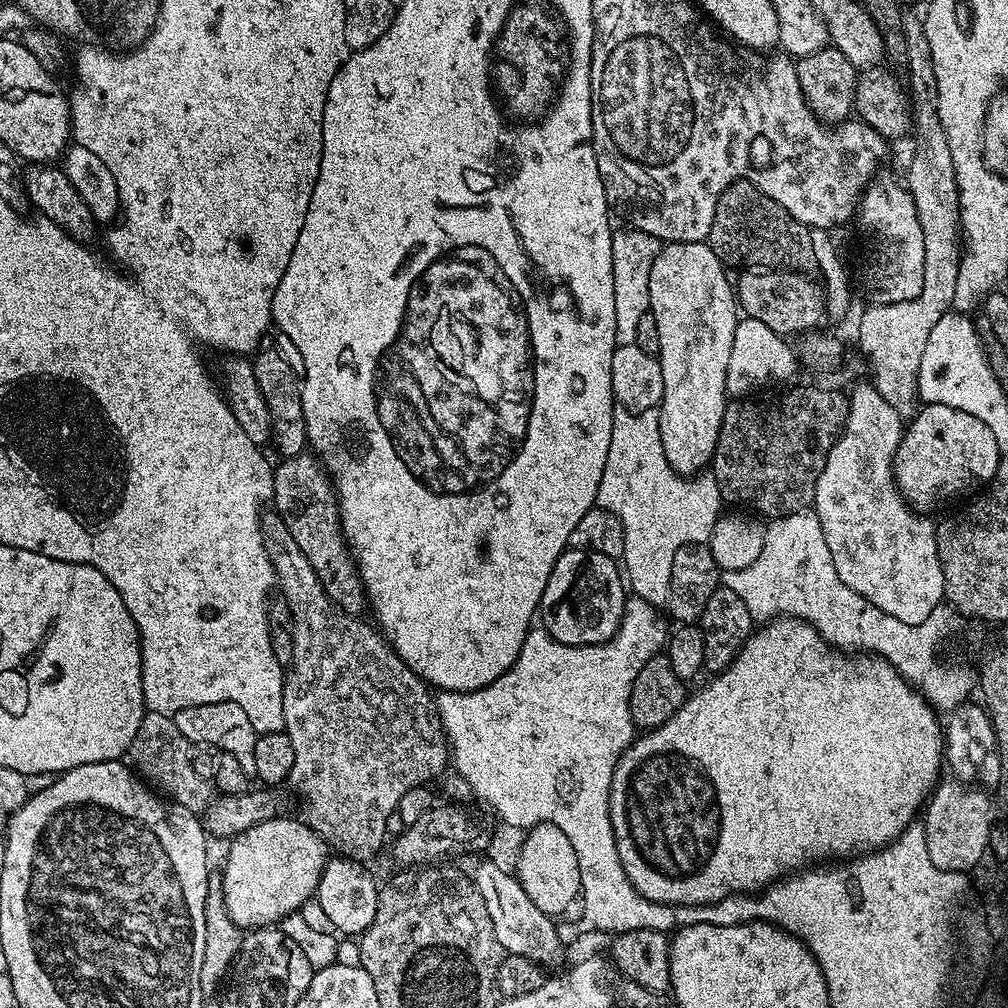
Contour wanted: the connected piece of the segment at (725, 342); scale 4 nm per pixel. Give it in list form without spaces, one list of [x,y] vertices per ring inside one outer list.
[[[702,240],[665,243],[650,267],[649,306],[658,326],[658,359],[664,387],[664,396],[658,405],[660,437],[670,466],[685,478],[695,477],[711,465],[724,421],[724,409],[730,403],[726,370],[730,366],[730,346],[734,346],[738,301],[733,281],[728,281],[724,272],[727,272],[726,265],[720,261],[718,254],[714,254],[711,244]]]

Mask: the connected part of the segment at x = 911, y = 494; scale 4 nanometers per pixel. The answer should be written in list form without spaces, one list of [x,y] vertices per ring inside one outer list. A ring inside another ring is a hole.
[[[924,404],[916,415],[911,417],[903,436],[900,437],[900,445],[892,457],[892,473],[904,499],[915,511],[928,514],[931,513],[931,508],[962,495],[967,488],[972,488],[975,484],[987,485],[998,470],[1001,455],[1000,441],[990,431],[990,426],[986,426],[986,422],[978,422],[974,414],[966,414],[966,410],[954,410],[954,406]]]

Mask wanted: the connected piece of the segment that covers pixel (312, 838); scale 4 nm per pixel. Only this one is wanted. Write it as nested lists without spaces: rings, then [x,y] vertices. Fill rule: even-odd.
[[[303,819],[267,820],[258,826],[250,826],[241,836],[235,837],[228,848],[228,857],[224,860],[224,901],[230,918],[241,930],[266,928],[279,925],[281,920],[292,912],[298,912],[304,903],[313,899],[319,886],[319,878],[326,861],[326,845],[320,835]]]

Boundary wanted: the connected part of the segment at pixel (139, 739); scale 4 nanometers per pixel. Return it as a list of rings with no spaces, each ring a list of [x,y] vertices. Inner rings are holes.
[[[145,711],[138,726],[138,734],[134,734],[134,742],[128,747],[126,756],[131,767],[157,793],[163,794],[173,804],[181,804],[186,810],[200,814],[212,803],[214,789],[208,783],[207,775],[203,771],[200,773],[192,765],[191,751],[193,752],[193,749],[182,734],[182,730],[178,730],[173,717]]]

